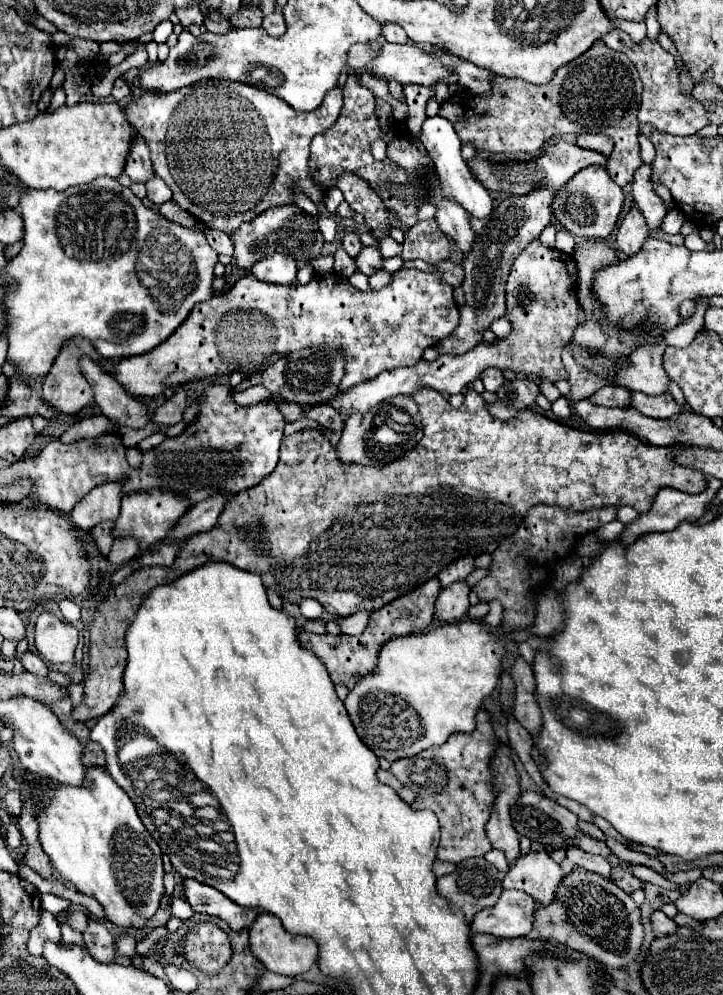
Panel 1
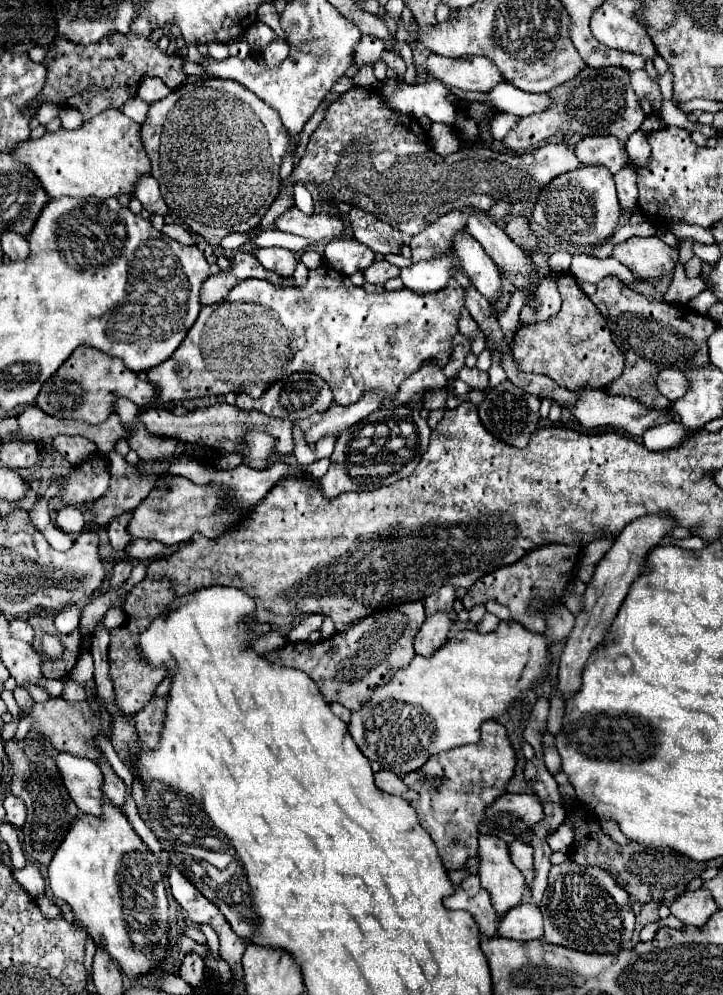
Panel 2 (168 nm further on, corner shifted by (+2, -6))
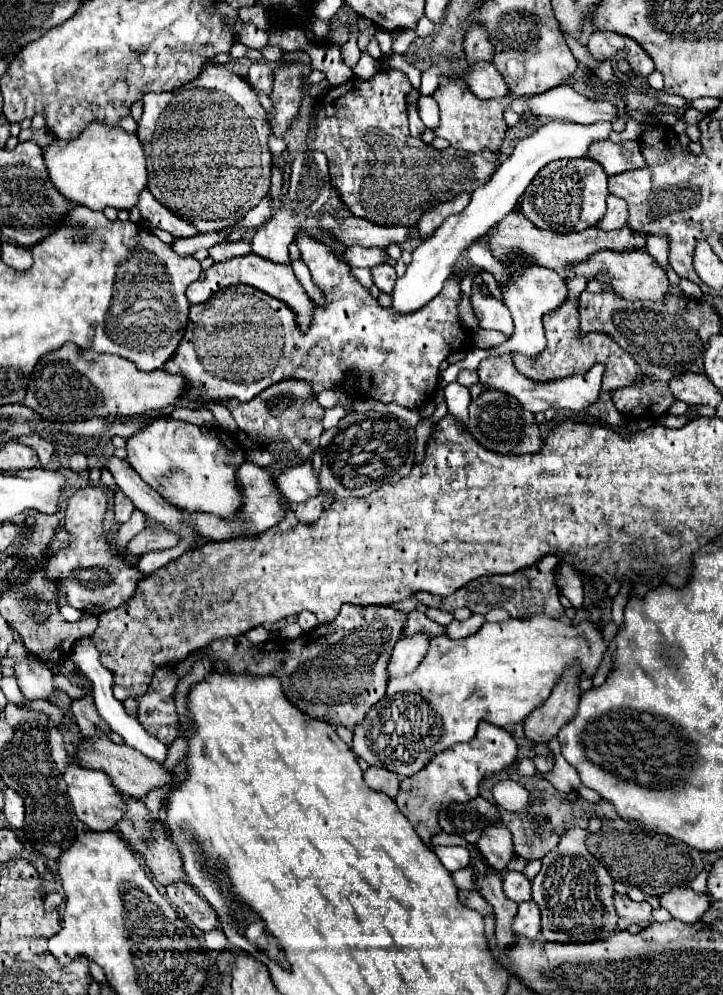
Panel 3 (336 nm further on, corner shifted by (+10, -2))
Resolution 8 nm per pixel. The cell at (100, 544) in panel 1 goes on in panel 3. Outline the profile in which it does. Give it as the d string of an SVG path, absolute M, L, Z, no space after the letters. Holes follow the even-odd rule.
M116 492L116 496L114 496L114 522L118 526L122 526L124 522L128 522L132 512L134 512L134 504L130 502L130 498L124 496L122 492Z

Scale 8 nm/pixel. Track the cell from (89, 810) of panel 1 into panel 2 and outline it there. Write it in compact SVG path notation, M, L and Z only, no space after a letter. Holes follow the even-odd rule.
M110 802L102 804L104 818L80 814L74 826L68 830L64 842L56 850L48 866L50 890L56 898L64 900L74 912L74 924L94 940L98 948L104 948L120 970L128 978L138 978L160 968L168 956L170 946L170 922L168 922L168 898L162 882L160 866L156 856L150 854L148 846L138 838L128 818Z

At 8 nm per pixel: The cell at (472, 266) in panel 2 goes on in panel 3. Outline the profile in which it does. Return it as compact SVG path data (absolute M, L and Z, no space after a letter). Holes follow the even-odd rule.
M474 284L472 286L472 308L474 308L474 314L480 322L480 328L490 328L490 330L500 330L504 334L512 334L514 330L514 324L512 324L512 316L510 316L510 310L506 310L504 302L494 298L492 294L488 292L482 292L482 286L480 284Z

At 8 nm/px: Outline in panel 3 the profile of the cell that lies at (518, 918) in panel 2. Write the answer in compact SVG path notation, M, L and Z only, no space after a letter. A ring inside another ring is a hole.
M534 900L518 904L518 914L512 920L512 930L514 930L514 934L526 936L528 940L538 938L538 934L540 934L540 910L538 910Z

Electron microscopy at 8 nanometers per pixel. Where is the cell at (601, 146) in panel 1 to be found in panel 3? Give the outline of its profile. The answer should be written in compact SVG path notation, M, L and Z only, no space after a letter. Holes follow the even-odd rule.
M596 140L588 148L586 158L600 162L608 176L644 166L644 158L642 158L642 152L640 152L640 146L636 140L632 140L632 142Z

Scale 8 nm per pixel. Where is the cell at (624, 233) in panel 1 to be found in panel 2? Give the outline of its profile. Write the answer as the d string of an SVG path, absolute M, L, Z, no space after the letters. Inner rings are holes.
M658 236L628 238L614 248L612 258L630 268L636 280L656 280L672 274L678 262L678 250L664 244Z

